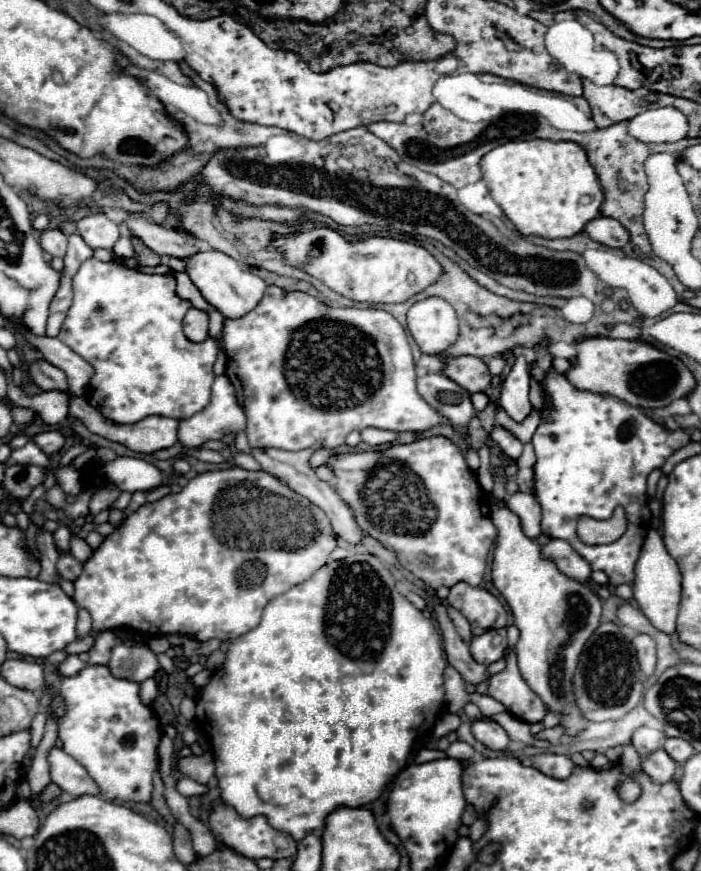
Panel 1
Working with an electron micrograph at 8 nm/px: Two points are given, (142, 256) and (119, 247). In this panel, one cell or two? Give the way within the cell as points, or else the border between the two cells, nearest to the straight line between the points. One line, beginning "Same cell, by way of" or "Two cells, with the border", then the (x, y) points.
Two cells, with the border (120, 260), (130, 257), (132, 256), (132, 254), (134, 254), (134, 247), (132, 246), (131, 235)

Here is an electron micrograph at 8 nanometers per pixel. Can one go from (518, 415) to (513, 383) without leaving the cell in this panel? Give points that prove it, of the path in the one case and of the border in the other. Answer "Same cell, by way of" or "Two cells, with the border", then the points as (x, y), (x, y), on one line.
Same cell, by way of (512, 399)

